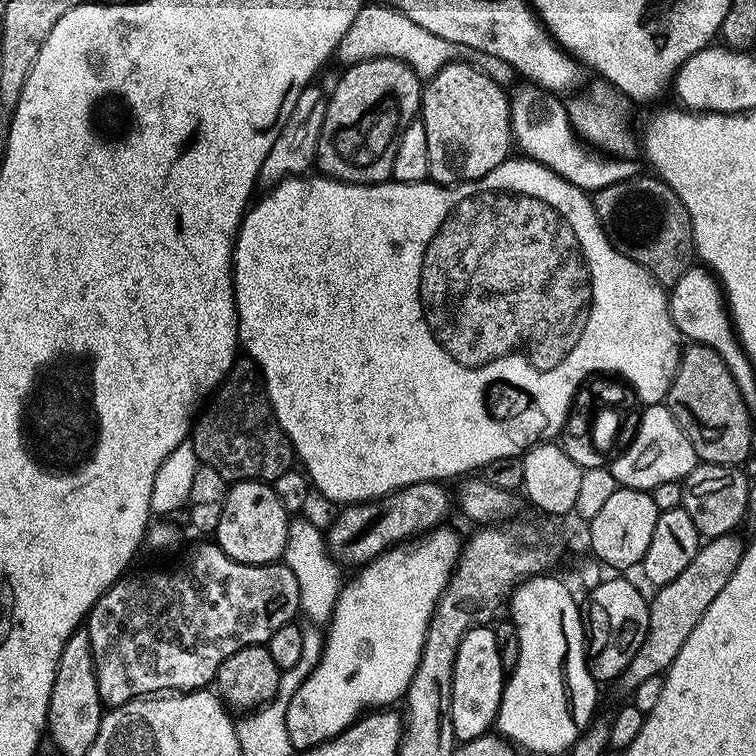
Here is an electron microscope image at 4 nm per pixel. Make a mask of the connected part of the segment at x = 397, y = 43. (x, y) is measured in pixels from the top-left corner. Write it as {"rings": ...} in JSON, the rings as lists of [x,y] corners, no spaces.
{"rings":[[[372,2],[360,8],[349,30],[343,35],[336,56],[346,66],[356,64],[358,61],[369,60],[372,57],[394,57],[396,60],[406,61],[415,70],[416,76],[422,80],[429,80],[448,63],[455,61],[456,52],[461,54],[459,57],[463,61],[472,64],[476,69],[481,69],[482,74],[493,78],[505,88],[510,88],[515,80],[518,80],[516,69],[502,58],[496,58],[492,54],[486,54],[484,51],[470,47],[460,46],[458,50],[457,45],[448,42],[446,38],[442,38],[438,34],[431,33],[413,19],[406,18],[395,8],[389,8],[384,4],[378,6]]]}

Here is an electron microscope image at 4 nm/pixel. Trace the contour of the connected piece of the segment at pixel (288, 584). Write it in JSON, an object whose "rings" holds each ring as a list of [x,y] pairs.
{"rings":[[[215,542],[198,545],[189,554],[188,560],[182,561],[177,568],[160,568],[157,572],[140,572],[137,576],[132,575],[125,575],[100,595],[98,602],[92,607],[92,611],[89,612],[86,621],[86,630],[90,634],[90,650],[94,654],[94,670],[98,678],[100,702],[109,709],[122,706],[131,700],[147,698],[153,694],[164,694],[167,692],[175,694],[207,689],[216,679],[218,666],[222,666],[222,662],[226,662],[226,658],[230,658],[230,654],[234,654],[246,646],[254,646],[255,644],[267,645],[268,639],[274,634],[274,630],[278,630],[278,626],[286,626],[293,623],[301,611],[298,581],[294,576],[294,572],[285,563],[247,564],[246,562],[238,562],[225,554],[220,549],[219,544]]]}

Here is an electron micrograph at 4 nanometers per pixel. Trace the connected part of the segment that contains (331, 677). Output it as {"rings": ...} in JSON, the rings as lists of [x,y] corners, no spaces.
{"rings":[[[448,527],[433,528],[407,546],[389,548],[369,564],[363,565],[357,571],[360,573],[343,585],[331,620],[326,624],[328,641],[324,644],[324,653],[293,691],[288,703],[286,730],[293,749],[313,748],[324,740],[333,740],[339,732],[356,723],[365,710],[383,709],[391,705],[388,704],[391,700],[399,701],[405,695],[419,664],[420,651],[426,642],[436,604],[456,569],[456,561],[460,559],[462,536],[460,540],[459,534]]]}

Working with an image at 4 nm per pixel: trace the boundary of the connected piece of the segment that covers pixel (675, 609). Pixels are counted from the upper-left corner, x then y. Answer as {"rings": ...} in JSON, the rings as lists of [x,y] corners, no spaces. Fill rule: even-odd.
{"rings":[[[736,534],[713,536],[701,543],[694,558],[690,558],[690,566],[686,566],[686,570],[682,570],[674,582],[666,582],[655,589],[656,597],[651,597],[648,605],[646,638],[640,649],[632,653],[632,661],[618,678],[618,685],[625,694],[635,692],[638,686],[642,686],[642,682],[646,682],[646,678],[664,676],[674,658],[678,658],[678,650],[686,646],[686,638],[690,638],[702,614],[710,610],[710,602],[722,594],[722,586],[730,582],[734,570],[738,570],[738,562],[742,562],[746,544],[738,537]]]}

